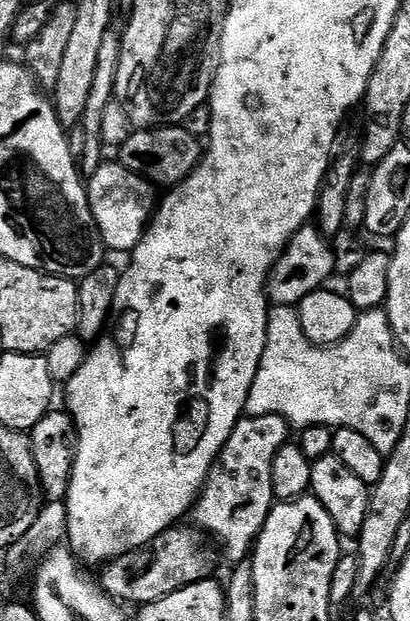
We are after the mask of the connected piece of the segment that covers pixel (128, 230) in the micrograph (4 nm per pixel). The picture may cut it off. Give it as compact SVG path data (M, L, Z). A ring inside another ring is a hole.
M105 161L94 175L88 176L87 190L91 213L95 217L95 225L106 248L110 252L134 251L145 236L145 229L149 226L155 210L154 188L149 180L131 173L120 161L113 161L113 163Z

